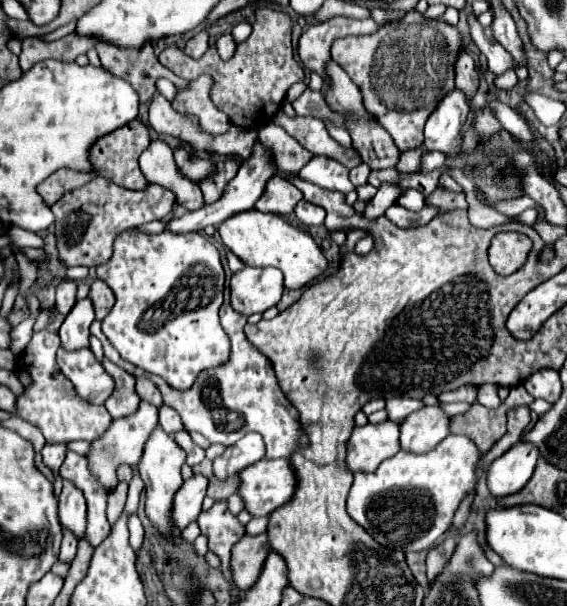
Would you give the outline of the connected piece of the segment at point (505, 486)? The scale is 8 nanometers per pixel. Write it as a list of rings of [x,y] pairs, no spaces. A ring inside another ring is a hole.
[[[517,442],[501,458],[497,458],[487,472],[487,488],[491,496],[505,498],[517,494],[531,478],[539,452],[533,444]]]

